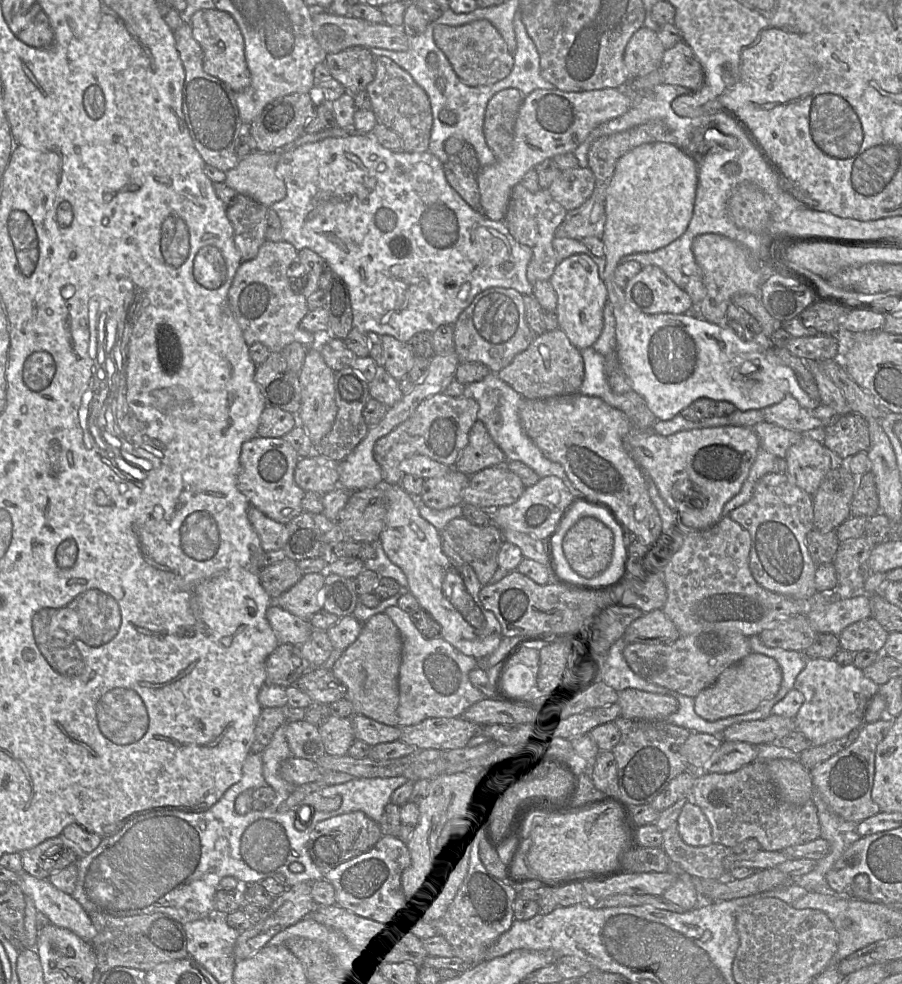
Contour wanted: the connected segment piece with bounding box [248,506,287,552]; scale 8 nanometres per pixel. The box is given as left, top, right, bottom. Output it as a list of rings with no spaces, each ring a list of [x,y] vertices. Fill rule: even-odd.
[[[254,506],[248,509],[248,519],[258,534],[264,552],[283,549],[287,540],[285,524],[267,517]]]

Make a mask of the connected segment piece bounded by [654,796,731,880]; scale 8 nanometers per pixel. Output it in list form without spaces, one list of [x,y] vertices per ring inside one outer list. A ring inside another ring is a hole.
[[[689,796],[681,797],[673,805],[659,812],[654,824],[663,838],[661,848],[671,862],[691,876],[725,880],[726,870],[723,860],[730,853],[731,848],[718,843],[691,846],[686,844],[679,834],[677,820],[682,807],[689,799]]]

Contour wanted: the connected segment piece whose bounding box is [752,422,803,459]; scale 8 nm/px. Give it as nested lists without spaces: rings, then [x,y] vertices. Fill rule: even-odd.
[[[766,422],[752,428],[759,439],[760,449],[781,459],[785,459],[790,447],[797,444],[803,437],[801,433]]]

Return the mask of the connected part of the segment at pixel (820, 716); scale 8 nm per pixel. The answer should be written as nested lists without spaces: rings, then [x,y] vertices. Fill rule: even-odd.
[[[807,659],[804,668],[795,679],[794,689],[804,696],[803,704],[794,717],[796,730],[802,733],[812,746],[820,746],[840,739],[864,724],[865,711],[872,697],[878,692],[879,686],[852,664],[842,666],[834,659]]]

